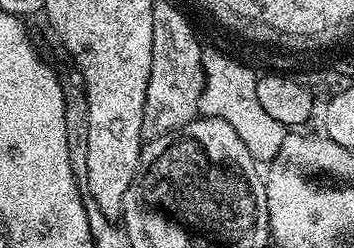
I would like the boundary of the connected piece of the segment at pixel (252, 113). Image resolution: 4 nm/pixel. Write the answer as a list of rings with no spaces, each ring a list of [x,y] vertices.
[[[217,49],[203,50],[202,64],[206,84],[200,97],[199,112],[203,116],[211,115],[228,121],[228,125],[232,125],[232,129],[240,133],[240,141],[248,145],[248,153],[252,153],[252,157],[258,160],[259,164],[266,165],[277,159],[288,129],[260,106],[260,100],[256,97],[258,75],[241,59]]]

